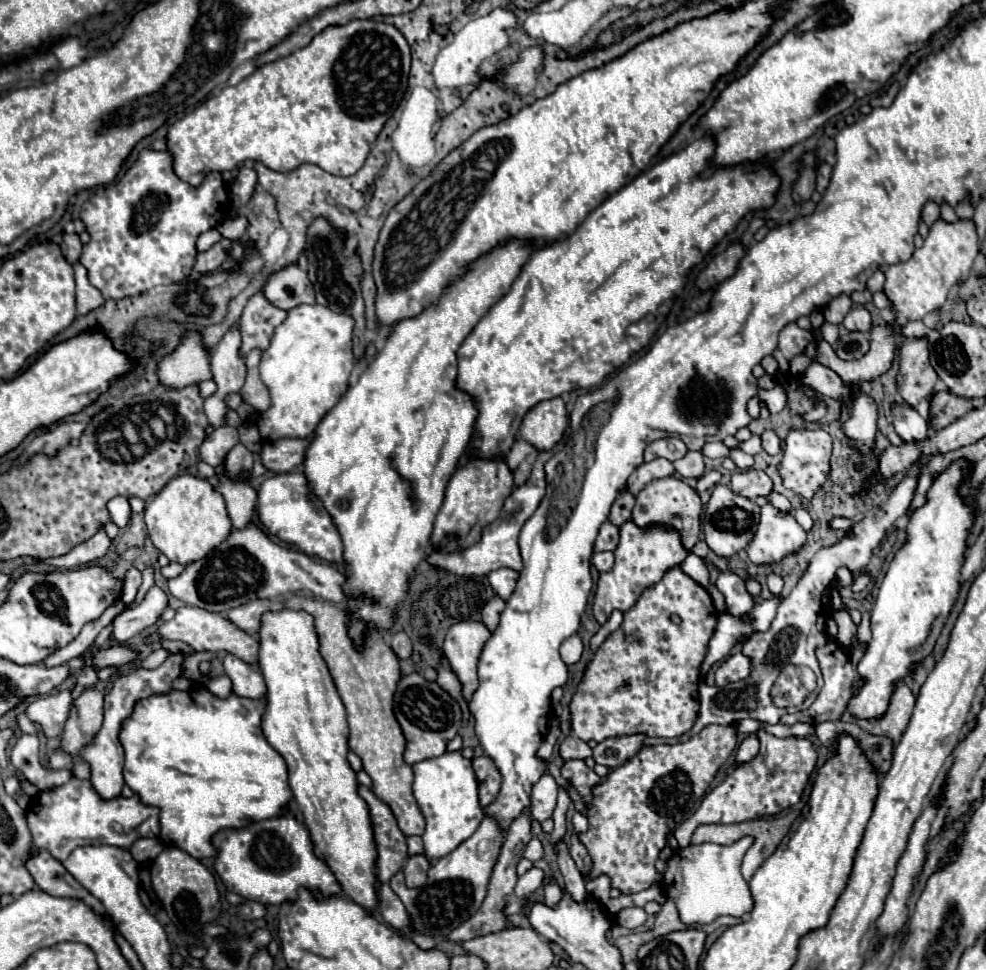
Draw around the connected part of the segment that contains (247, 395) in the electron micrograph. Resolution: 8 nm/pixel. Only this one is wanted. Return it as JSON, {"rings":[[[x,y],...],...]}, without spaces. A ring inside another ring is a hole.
{"rings":[[[254,349],[254,351],[250,351],[250,353],[246,355],[246,367],[248,367],[248,371],[246,371],[246,383],[244,383],[242,391],[240,391],[240,395],[242,395],[242,399],[248,401],[256,411],[264,413],[264,411],[268,411],[268,407],[270,407],[270,391],[268,391],[268,387],[262,383],[260,373],[258,373],[260,355],[262,355],[262,353],[260,353],[258,349]]]}

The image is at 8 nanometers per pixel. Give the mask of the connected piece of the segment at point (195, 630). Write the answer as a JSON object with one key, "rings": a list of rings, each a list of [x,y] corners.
{"rings":[[[184,605],[184,607],[180,607],[176,611],[176,617],[172,621],[164,623],[158,629],[158,635],[162,639],[180,639],[180,641],[186,641],[194,651],[208,649],[208,651],[226,651],[226,653],[232,653],[238,659],[246,661],[250,667],[254,667],[258,663],[258,649],[260,649],[258,639],[252,637],[252,635],[248,635],[246,631],[238,629],[222,613],[212,613],[212,611],[206,611],[206,609],[200,609],[200,607]]]}

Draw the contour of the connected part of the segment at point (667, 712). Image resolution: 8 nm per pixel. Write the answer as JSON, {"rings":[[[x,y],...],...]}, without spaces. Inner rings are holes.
{"rings":[[[670,569],[670,573],[666,573],[666,577],[662,577],[662,581],[658,581],[658,585],[652,585],[648,587],[640,599],[636,601],[636,605],[632,609],[628,609],[624,613],[624,621],[620,625],[620,629],[616,629],[614,633],[610,633],[606,637],[606,641],[596,649],[592,661],[588,663],[586,671],[584,671],[584,677],[570,701],[570,723],[572,723],[572,733],[576,737],[584,737],[584,741],[604,741],[608,737],[614,737],[614,735],[622,735],[622,733],[644,733],[648,737],[680,737],[684,733],[688,733],[692,729],[692,725],[696,723],[696,717],[698,717],[698,679],[700,679],[700,665],[706,657],[706,651],[708,651],[708,641],[716,629],[716,623],[718,623],[718,611],[714,609],[712,605],[712,599],[710,595],[706,593],[706,589],[702,589],[696,581],[692,581],[690,577],[686,577],[682,573],[682,569]]]}

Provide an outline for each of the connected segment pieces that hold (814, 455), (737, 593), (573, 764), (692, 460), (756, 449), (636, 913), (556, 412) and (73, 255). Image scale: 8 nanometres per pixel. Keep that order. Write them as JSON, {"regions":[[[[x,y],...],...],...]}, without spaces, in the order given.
{"regions":[[[[822,429],[790,431],[784,441],[784,461],[780,463],[780,475],[782,475],[784,487],[810,499],[818,491],[818,487],[826,481],[828,467],[830,467],[828,465],[830,451],[832,451],[832,437],[826,431],[822,431]]],[[[722,571],[716,587],[722,591],[722,595],[726,597],[726,605],[728,605],[728,613],[732,615],[744,615],[754,607],[754,601],[750,597],[750,593],[746,593],[744,581],[730,573],[730,571]]],[[[584,759],[564,761],[562,777],[578,791],[584,805],[590,807],[592,805],[592,783],[598,783],[600,777],[584,763]]],[[[688,451],[682,461],[674,461],[674,469],[682,477],[702,477],[704,475],[704,455],[700,451]]],[[[752,435],[748,441],[740,443],[738,447],[740,447],[742,451],[750,453],[750,455],[756,455],[756,453],[760,453],[760,451],[762,451],[762,439],[760,439],[760,435]]],[[[640,907],[622,909],[622,911],[616,915],[616,923],[622,925],[622,927],[628,927],[628,929],[636,929],[636,927],[644,925],[646,919],[648,919],[648,915],[646,915],[646,911],[640,909]]],[[[560,397],[534,405],[520,425],[520,435],[536,449],[552,449],[564,435],[566,407]]],[[[76,233],[64,235],[60,247],[62,247],[62,253],[64,253],[66,261],[68,261],[70,265],[76,265],[78,259],[80,259],[80,253],[82,253],[82,243],[80,243],[78,235],[76,235]]]]}

